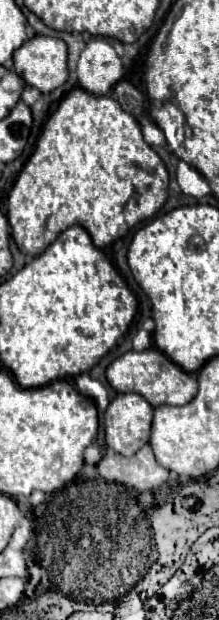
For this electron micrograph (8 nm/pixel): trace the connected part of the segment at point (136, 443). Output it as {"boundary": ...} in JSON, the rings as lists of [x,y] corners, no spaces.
{"boundary":[[[117,394],[105,410],[105,442],[123,456],[133,456],[149,442],[153,406],[141,394]]]}

